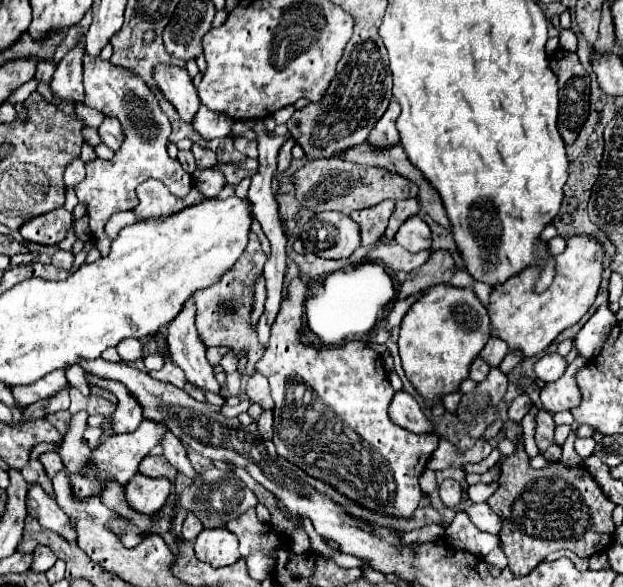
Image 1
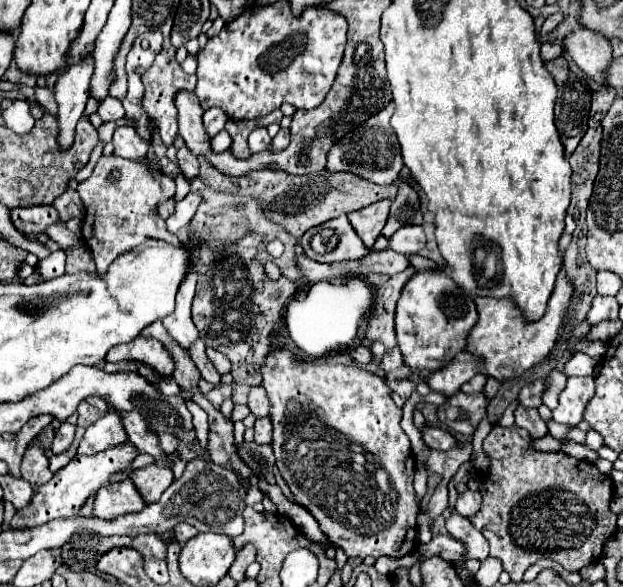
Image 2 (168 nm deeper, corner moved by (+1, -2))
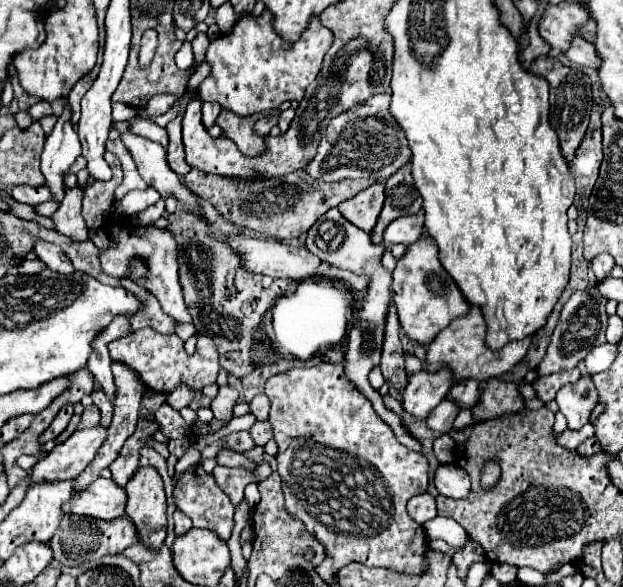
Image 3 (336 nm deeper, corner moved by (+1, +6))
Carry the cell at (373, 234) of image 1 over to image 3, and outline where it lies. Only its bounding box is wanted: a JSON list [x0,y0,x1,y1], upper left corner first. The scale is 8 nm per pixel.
[338,182,384,232]

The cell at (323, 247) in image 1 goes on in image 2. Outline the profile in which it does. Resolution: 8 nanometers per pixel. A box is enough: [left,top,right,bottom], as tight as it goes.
[300,216,368,262]

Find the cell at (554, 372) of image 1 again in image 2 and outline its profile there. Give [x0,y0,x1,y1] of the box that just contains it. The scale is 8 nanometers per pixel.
[564,352,598,376]

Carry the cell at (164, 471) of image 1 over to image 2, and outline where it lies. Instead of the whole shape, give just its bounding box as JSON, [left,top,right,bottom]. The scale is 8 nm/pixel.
[130,464,174,504]

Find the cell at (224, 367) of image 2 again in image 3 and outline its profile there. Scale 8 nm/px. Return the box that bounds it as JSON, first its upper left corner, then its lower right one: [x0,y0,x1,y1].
[108,328,220,394]

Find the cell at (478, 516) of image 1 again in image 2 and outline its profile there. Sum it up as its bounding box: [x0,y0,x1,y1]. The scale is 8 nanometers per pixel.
[456,490,482,518]

